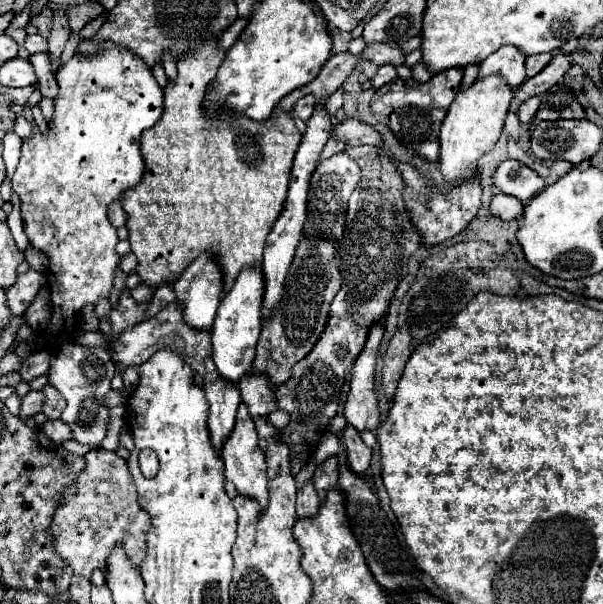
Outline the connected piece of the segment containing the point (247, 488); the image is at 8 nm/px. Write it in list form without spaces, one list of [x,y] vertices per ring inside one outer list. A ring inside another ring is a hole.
[[[240,405],[240,409],[238,409],[234,433],[232,433],[230,439],[224,443],[222,461],[224,461],[224,469],[226,469],[226,481],[232,481],[232,483],[234,483],[236,493],[254,499],[260,507],[266,507],[266,505],[268,505],[266,459],[264,459],[264,451],[262,451],[260,445],[258,445],[256,425],[254,425],[254,421],[252,421],[252,417],[248,415],[248,409],[246,409],[244,405]]]

